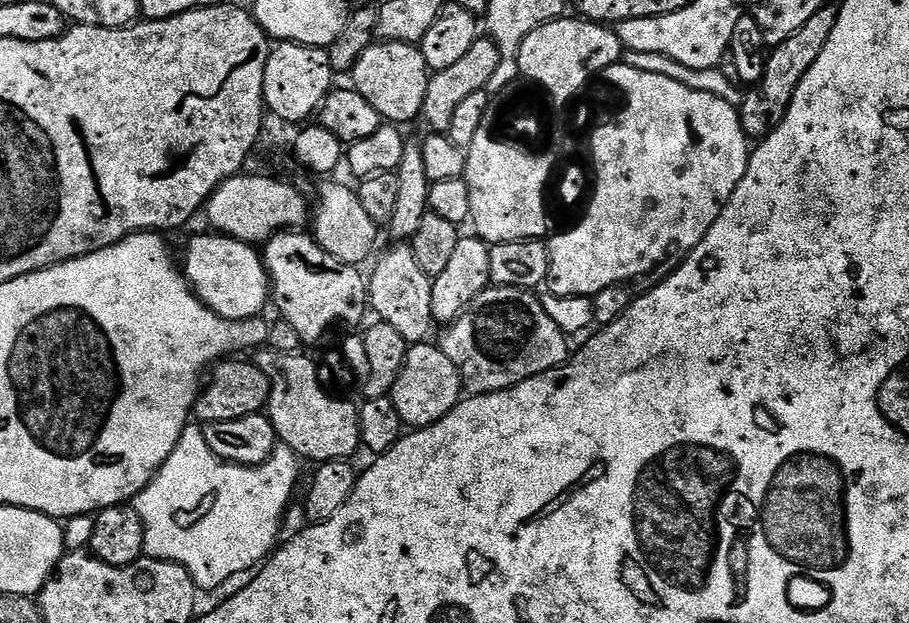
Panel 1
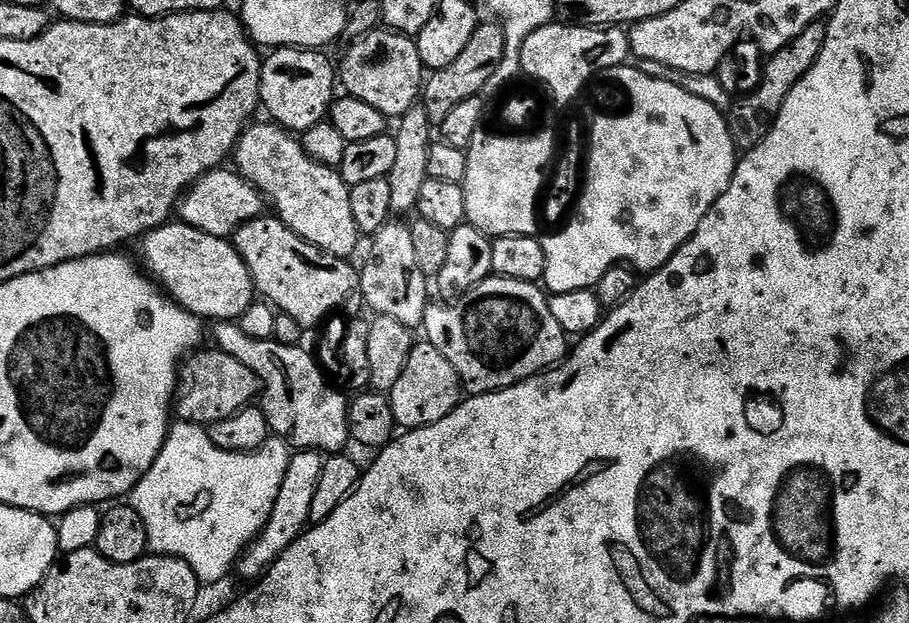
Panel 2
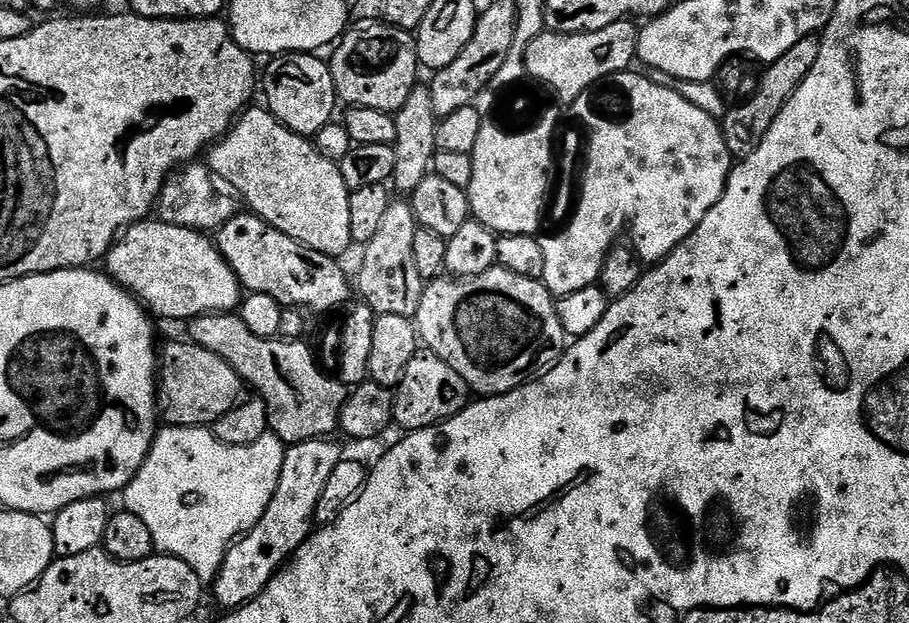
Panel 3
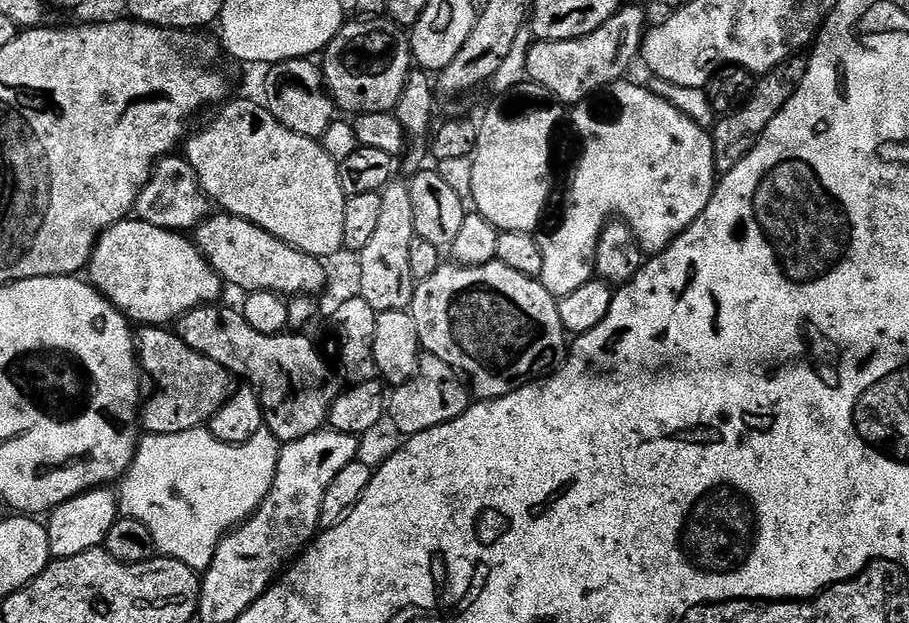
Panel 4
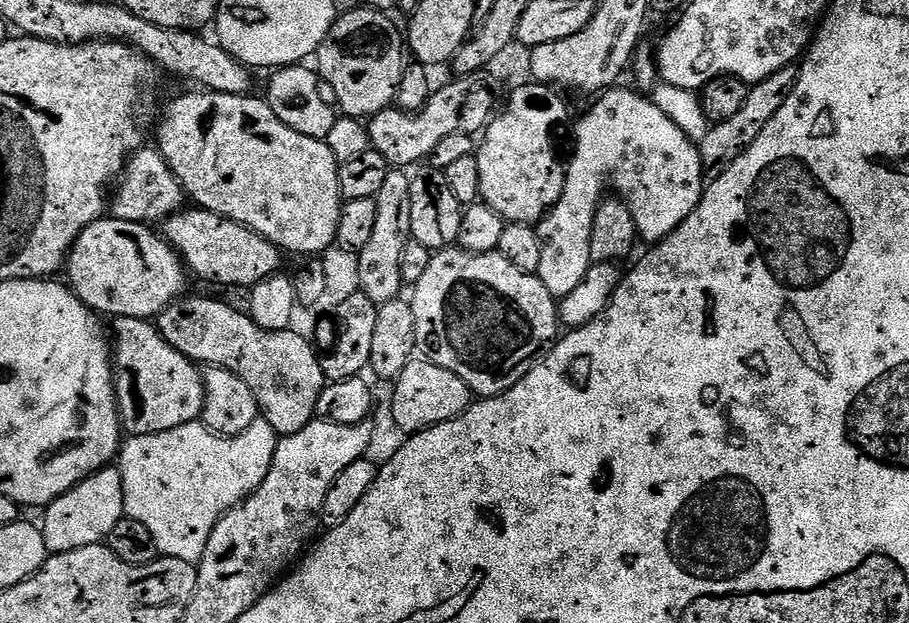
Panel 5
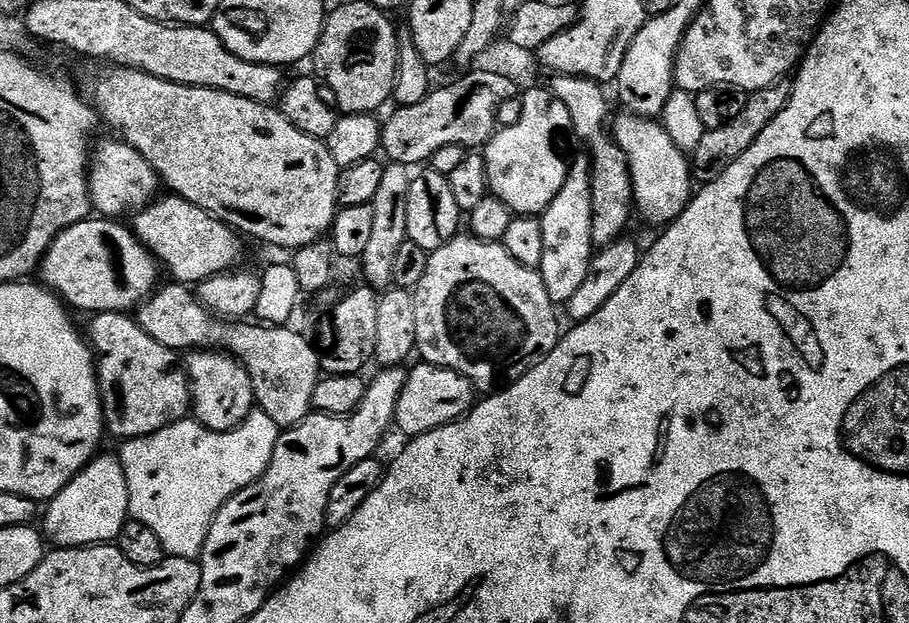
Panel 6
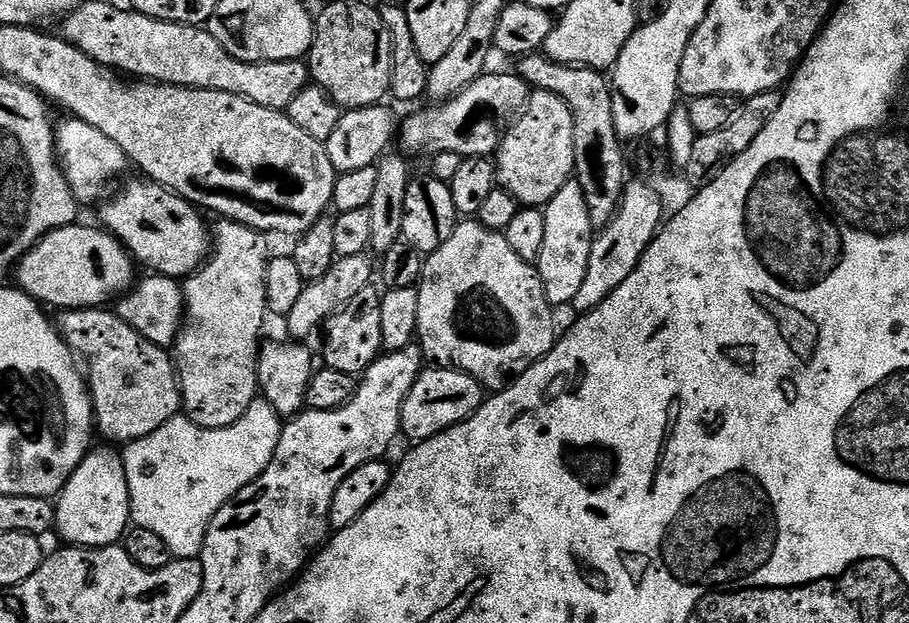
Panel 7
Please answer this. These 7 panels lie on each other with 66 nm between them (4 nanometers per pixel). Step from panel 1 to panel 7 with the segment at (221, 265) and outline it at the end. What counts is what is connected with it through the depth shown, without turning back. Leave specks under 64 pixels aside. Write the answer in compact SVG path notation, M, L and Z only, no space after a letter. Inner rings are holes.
M67 224L40 239L14 269L20 291L55 310L98 308L123 296L134 284L134 261L111 232L95 227Z

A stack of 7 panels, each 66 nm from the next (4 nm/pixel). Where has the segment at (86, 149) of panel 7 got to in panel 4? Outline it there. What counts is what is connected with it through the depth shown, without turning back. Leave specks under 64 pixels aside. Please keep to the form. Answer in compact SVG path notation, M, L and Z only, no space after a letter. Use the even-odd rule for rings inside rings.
M183 155L161 156L153 167L152 175L138 194L134 209L135 219L150 222L150 226L168 228L171 232L187 233L189 230L195 230L209 215L209 198Z

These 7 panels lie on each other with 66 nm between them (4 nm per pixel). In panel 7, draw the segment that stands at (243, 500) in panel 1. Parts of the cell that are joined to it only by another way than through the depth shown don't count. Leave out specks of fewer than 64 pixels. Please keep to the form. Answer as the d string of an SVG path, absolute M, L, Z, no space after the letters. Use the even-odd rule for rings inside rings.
M257 398L242 414L234 426L225 428L199 428L193 420L181 414L166 422L166 426L158 426L154 434L146 434L146 438L133 440L123 449L126 482L129 483L131 523L137 528L154 530L162 542L171 550L177 560L195 560L204 549L204 539L208 533L210 522L222 506L229 504L250 482L254 482L270 466L270 458L274 458L274 450L278 446L278 438L282 427L282 417L276 413L274 406L262 398Z

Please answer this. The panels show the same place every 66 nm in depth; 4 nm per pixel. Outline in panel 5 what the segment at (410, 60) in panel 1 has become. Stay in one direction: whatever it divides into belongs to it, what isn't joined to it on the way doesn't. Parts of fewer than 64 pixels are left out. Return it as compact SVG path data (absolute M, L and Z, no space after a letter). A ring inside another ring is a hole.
M357 6L353 12L341 11L316 52L318 75L345 117L367 118L395 105L406 67L406 40L392 18L363 6Z

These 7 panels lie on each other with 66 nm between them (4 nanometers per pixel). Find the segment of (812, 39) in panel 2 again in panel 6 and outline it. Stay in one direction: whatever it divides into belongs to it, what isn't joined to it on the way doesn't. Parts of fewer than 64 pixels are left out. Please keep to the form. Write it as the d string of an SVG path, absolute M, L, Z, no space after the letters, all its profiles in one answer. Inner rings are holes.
M788 78L776 80L770 86L762 86L762 90L748 93L746 107L735 116L734 122L705 130L702 142L698 142L696 149L690 153L693 181L700 186L714 182L731 164L738 162L738 158L742 158L742 154L746 154L746 150L758 142L762 130L766 130L766 126L770 126L770 122L774 122L782 110L786 110L791 93L792 80Z

